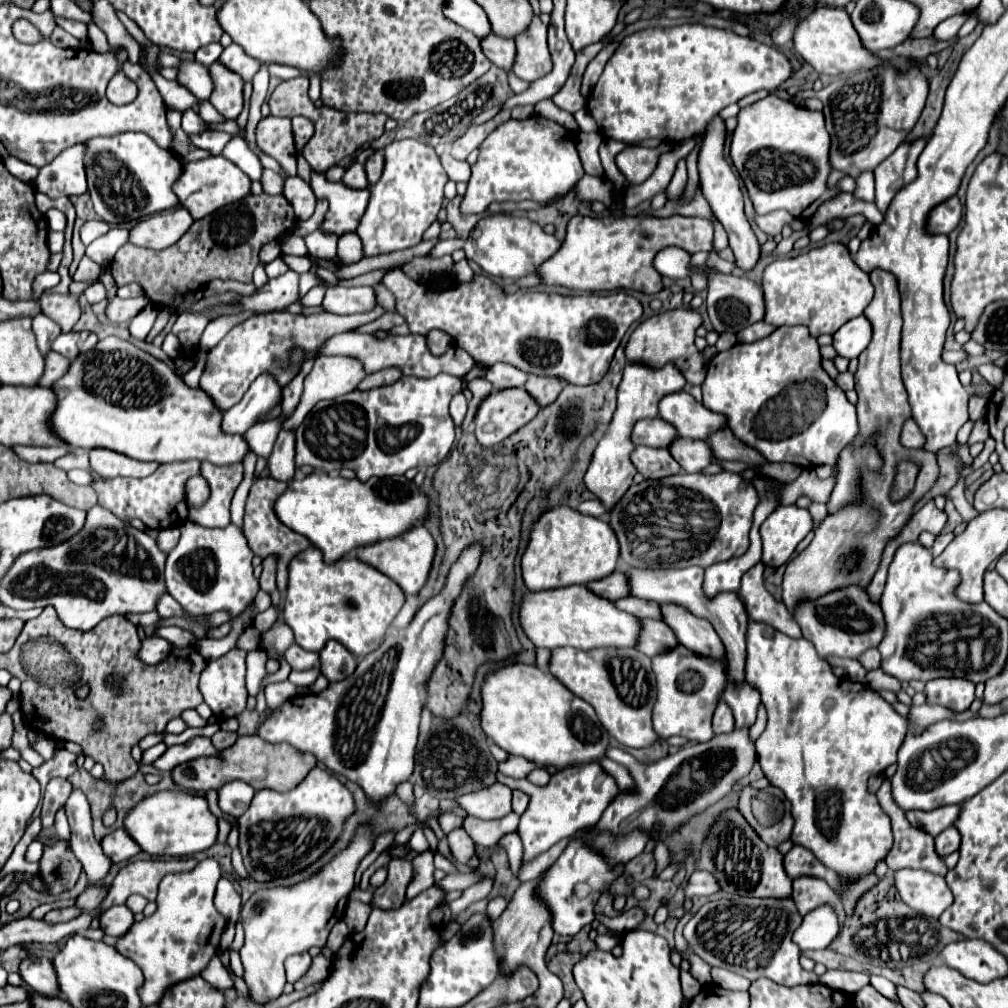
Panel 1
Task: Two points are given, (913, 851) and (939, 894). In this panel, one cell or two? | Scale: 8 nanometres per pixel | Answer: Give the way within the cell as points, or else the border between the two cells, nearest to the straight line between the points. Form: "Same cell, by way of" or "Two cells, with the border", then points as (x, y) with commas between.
Two cells, with the border (892, 873), (899, 871), (903, 868), (910, 868), (923, 869), (924, 871), (931, 871), (932, 873), (937, 873), (938, 875), (945, 876)

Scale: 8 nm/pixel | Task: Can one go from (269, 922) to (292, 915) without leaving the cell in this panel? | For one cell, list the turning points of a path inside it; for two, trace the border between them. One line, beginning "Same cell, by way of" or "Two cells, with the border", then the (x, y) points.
Same cell, by way of (281, 925)

